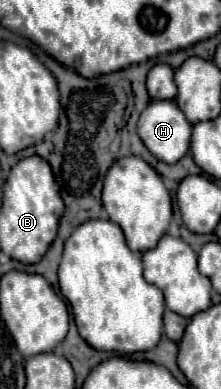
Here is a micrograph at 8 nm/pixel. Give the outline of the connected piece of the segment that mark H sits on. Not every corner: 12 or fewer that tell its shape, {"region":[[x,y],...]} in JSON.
{"region":[[151,101],[137,131],[159,161],[189,151],[191,123],[173,101]]}

